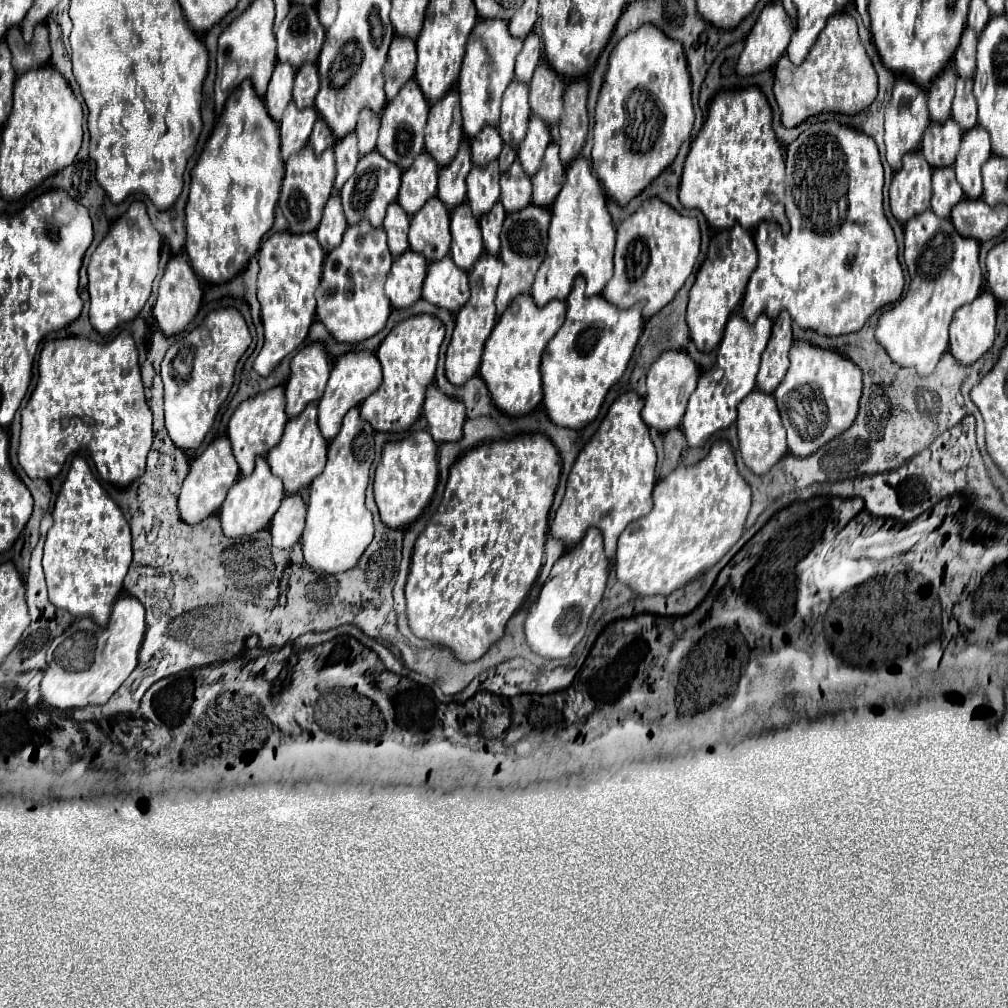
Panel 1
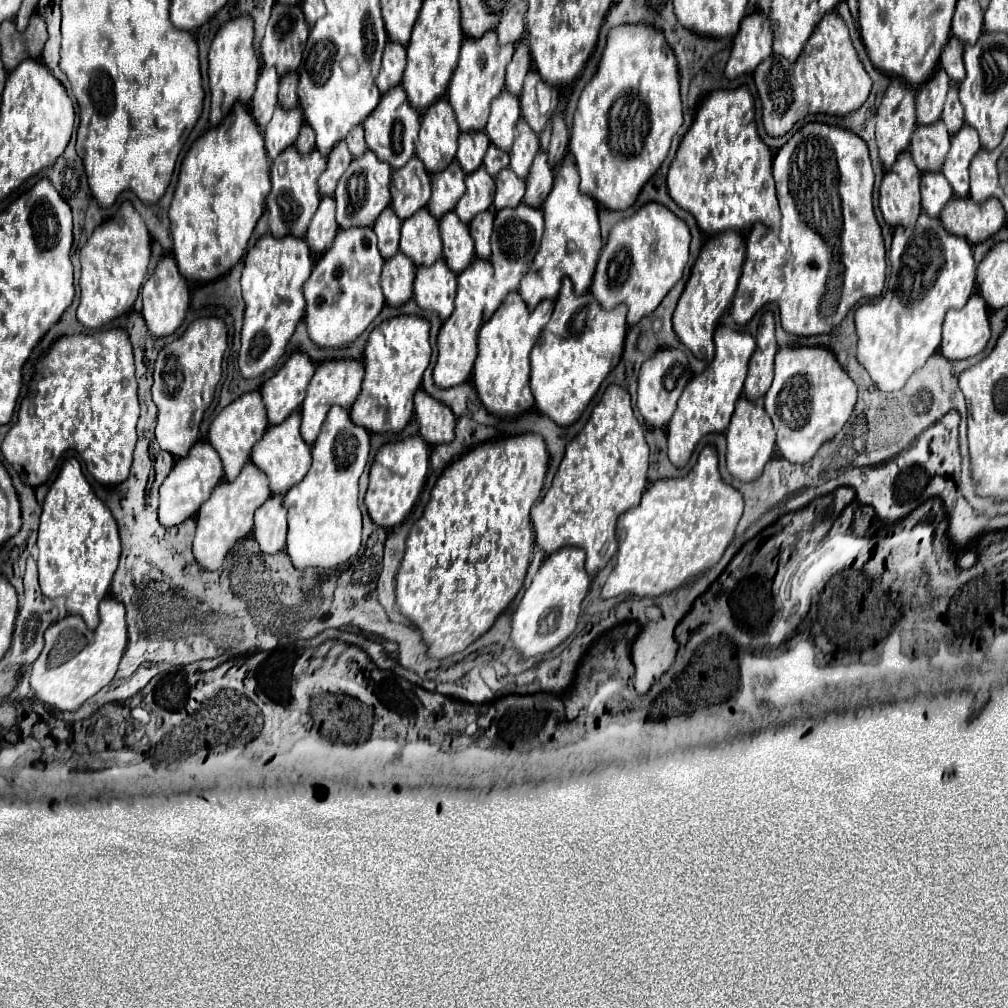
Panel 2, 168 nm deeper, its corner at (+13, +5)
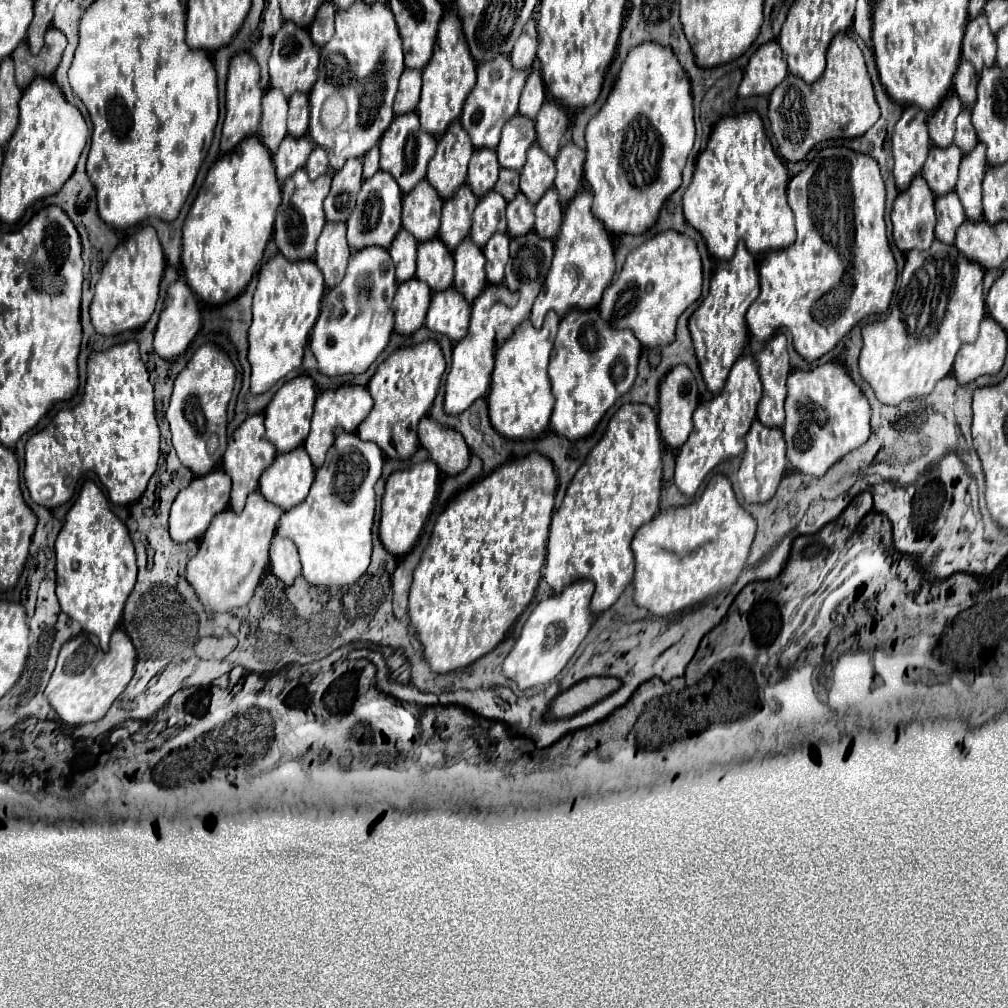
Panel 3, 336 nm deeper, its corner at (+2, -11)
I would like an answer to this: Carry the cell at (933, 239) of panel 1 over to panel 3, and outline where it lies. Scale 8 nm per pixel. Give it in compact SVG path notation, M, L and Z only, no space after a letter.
M935 240L931 244L931 248L925 252L925 250L911 250L907 254L907 262L905 262L905 268L903 268L903 274L901 274L901 284L899 284L899 290L897 290L897 296L895 300L891 302L891 312L885 320L881 322L873 322L873 324L867 324L863 326L861 330L861 336L863 336L863 350L861 350L861 356L859 356L859 370L861 370L861 376L865 382L869 382L869 386L873 388L875 396L887 404L887 406L899 406L901 402L909 400L909 398L915 398L915 396L927 396L931 394L931 390L935 388L935 384L945 378L949 372L951 372L951 366L953 366L953 360L955 360L955 354L959 350L959 346L963 342L969 342L969 340L975 340L977 336L977 326L981 322L981 318L985 318L985 294L983 294L983 268L981 264L973 262L973 260L967 260L965 256L961 256L961 252L957 252L957 248L953 248L953 244L945 244L941 240Z

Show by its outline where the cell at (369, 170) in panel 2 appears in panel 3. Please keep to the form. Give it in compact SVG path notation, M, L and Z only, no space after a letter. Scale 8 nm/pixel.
M379 170L373 178L365 180L359 194L357 194L357 204L351 212L351 218L347 220L349 246L353 250L361 250L371 244L377 244L381 248L389 248L389 244L393 242L395 234L401 228L401 200L403 200L403 194L389 172Z

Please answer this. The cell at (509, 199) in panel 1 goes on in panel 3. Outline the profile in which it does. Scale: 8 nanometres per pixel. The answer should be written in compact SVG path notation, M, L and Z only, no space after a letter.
M519 192L507 204L507 232L509 236L521 236L529 230L533 230L533 204Z

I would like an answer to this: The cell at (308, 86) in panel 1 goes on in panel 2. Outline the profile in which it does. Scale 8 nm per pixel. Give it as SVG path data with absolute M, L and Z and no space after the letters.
M288 72L280 79L278 104L282 108L296 108L298 106L298 74Z

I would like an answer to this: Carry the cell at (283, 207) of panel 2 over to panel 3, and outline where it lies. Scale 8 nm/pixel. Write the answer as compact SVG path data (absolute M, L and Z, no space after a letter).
M299 168L289 180L283 182L283 202L277 210L275 220L275 232L273 240L279 248L279 252L287 260L311 260L315 256L315 242L325 226L325 212L323 212L323 200L329 194L331 186L331 174L323 174L317 180L311 180L305 172L305 168Z

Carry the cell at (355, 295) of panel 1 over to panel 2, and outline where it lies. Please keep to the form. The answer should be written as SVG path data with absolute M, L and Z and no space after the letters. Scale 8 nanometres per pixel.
M372 228L340 230L334 246L316 262L310 280L304 284L306 328L318 348L348 348L380 314L384 296L380 290L380 270L384 258L376 248Z

